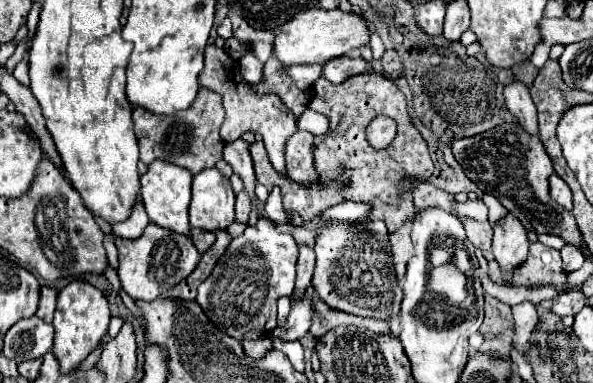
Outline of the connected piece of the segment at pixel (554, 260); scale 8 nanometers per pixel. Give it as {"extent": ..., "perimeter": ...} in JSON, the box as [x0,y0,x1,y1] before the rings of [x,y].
{"extent":[489,242,567,288],"perimeter":[[[541,242],[531,244],[527,260],[511,272],[511,280],[503,280],[501,266],[495,260],[489,262],[489,278],[501,286],[525,286],[525,288],[543,284],[549,286],[567,284],[567,272],[563,270],[559,250],[547,248]]]}

